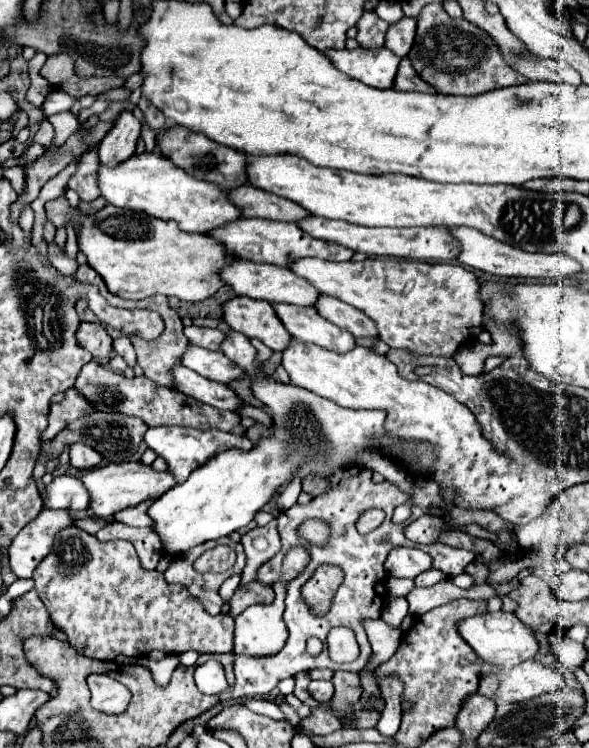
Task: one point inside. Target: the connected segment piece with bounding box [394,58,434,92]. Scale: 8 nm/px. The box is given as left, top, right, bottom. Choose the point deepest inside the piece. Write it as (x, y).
(406, 79)

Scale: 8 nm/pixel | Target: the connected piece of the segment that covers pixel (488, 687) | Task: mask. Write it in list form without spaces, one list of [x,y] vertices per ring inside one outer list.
[[[496,672],[482,676],[482,680],[480,680],[480,690],[478,690],[478,692],[494,698],[494,690],[496,690],[496,688],[498,688],[498,674],[496,674]]]

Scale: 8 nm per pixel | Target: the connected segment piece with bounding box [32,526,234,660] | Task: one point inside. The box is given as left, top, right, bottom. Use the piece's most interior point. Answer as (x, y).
(96, 593)

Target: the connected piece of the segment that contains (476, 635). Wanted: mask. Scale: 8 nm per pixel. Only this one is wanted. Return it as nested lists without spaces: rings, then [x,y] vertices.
[[[486,612],[478,616],[470,616],[458,622],[458,632],[460,636],[468,642],[468,646],[486,662],[512,668],[528,658],[532,658],[538,652],[538,642],[534,640],[534,634],[510,612]]]

